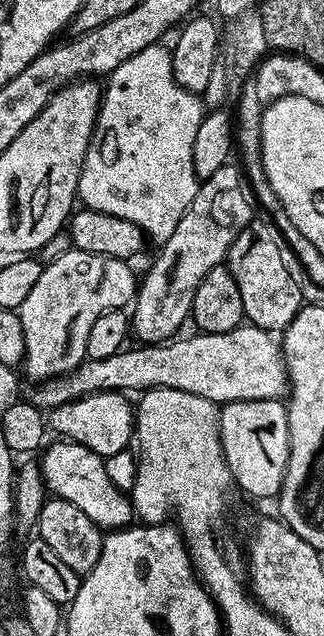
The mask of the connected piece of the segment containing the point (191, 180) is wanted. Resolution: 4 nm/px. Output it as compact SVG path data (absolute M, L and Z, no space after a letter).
M159 43L144 47L132 59L120 63L104 81L102 105L98 121L80 171L78 197L87 209L104 211L120 219L128 219L142 228L143 234L155 243L167 241L176 231L176 223L184 219L184 211L196 199L200 178L192 167L192 143L204 116L204 106L195 94L189 93L172 75L171 50Z

